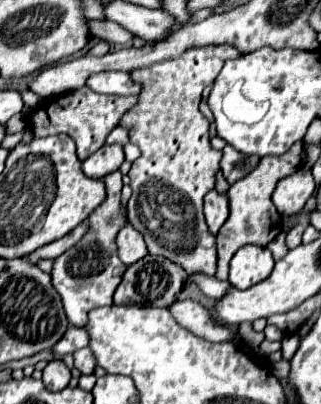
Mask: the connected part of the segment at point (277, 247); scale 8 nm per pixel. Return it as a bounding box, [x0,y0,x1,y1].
[268,233,288,259]

